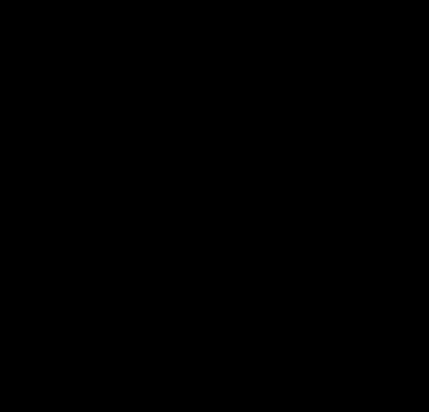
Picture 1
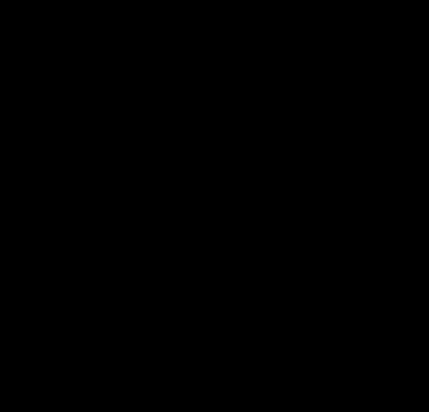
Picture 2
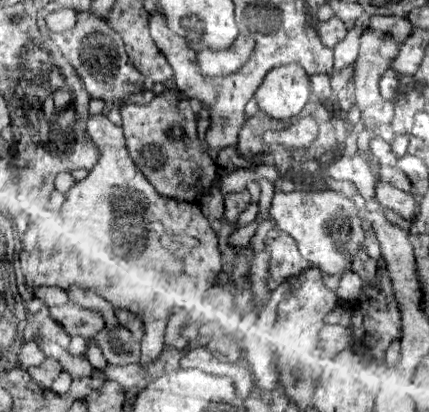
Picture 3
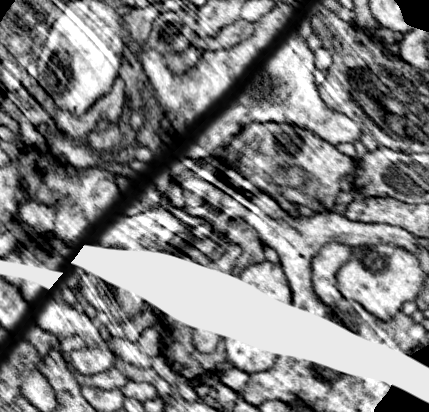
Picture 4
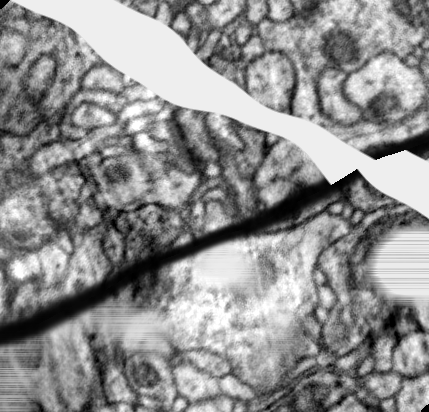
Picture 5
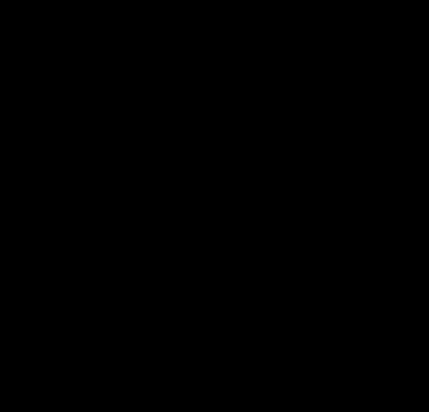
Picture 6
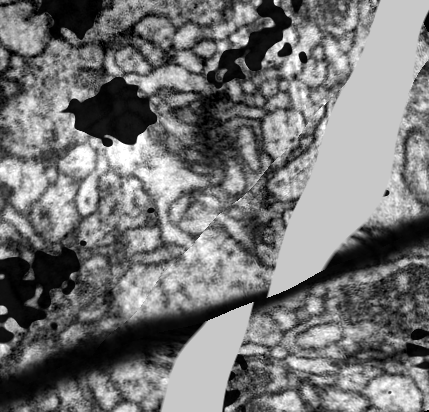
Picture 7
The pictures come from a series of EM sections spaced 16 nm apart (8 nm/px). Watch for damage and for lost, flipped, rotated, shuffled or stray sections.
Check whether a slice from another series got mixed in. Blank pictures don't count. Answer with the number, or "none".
none

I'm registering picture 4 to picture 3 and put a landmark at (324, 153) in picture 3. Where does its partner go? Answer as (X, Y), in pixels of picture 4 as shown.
(174, 340)

